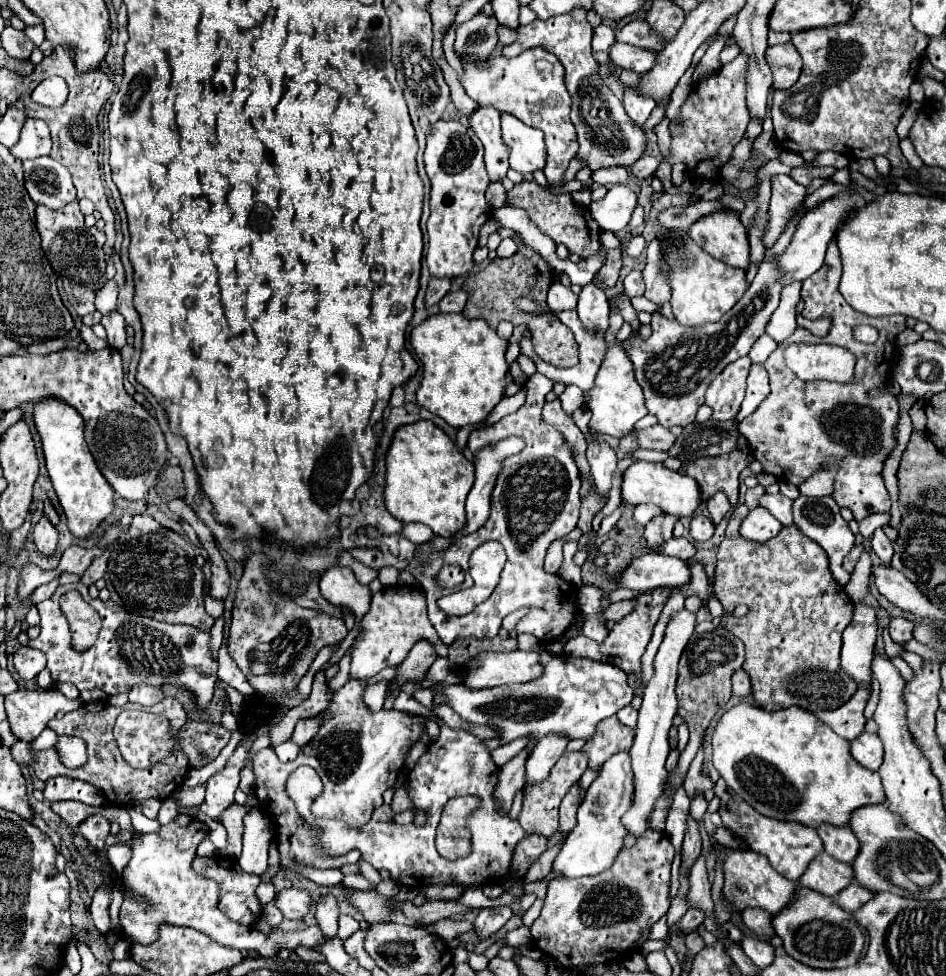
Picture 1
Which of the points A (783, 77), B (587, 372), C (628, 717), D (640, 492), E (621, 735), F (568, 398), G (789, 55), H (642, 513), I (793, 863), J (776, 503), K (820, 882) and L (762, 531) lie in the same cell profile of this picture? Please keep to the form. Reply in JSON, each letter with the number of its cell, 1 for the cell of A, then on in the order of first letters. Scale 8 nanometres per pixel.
{"A":1,"B":2,"C":3,"D":4,"E":5,"F":6,"G":1,"H":7,"I":8,"J":9,"K":10,"L":11}

